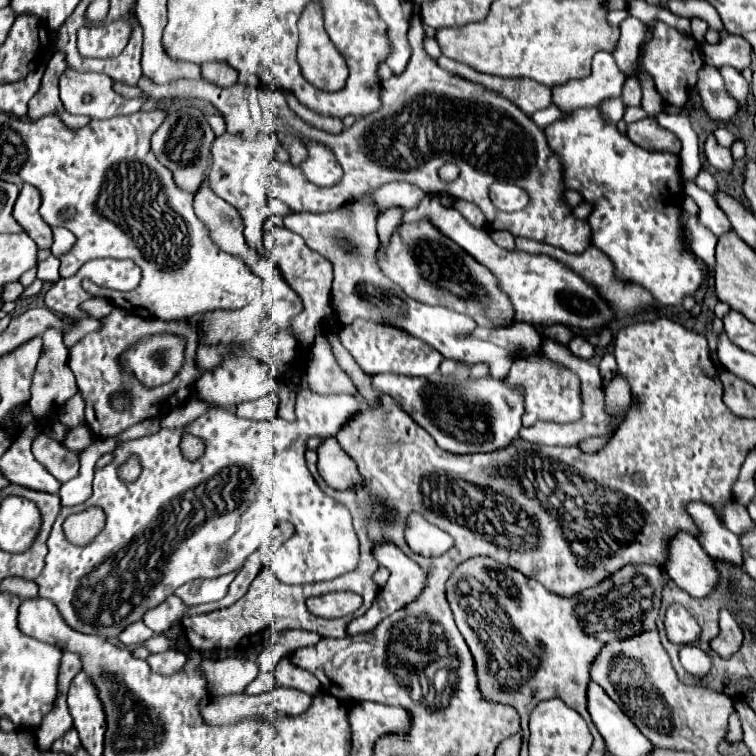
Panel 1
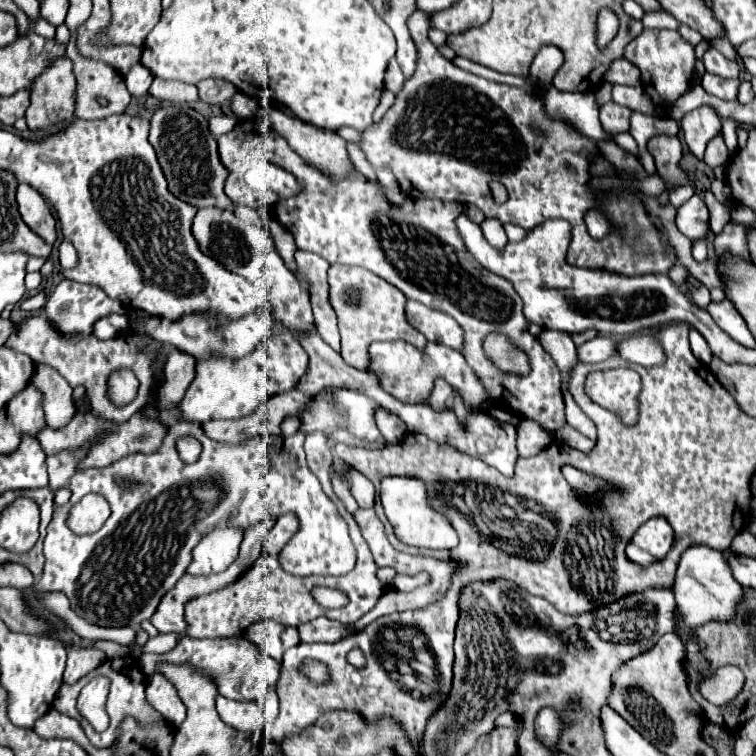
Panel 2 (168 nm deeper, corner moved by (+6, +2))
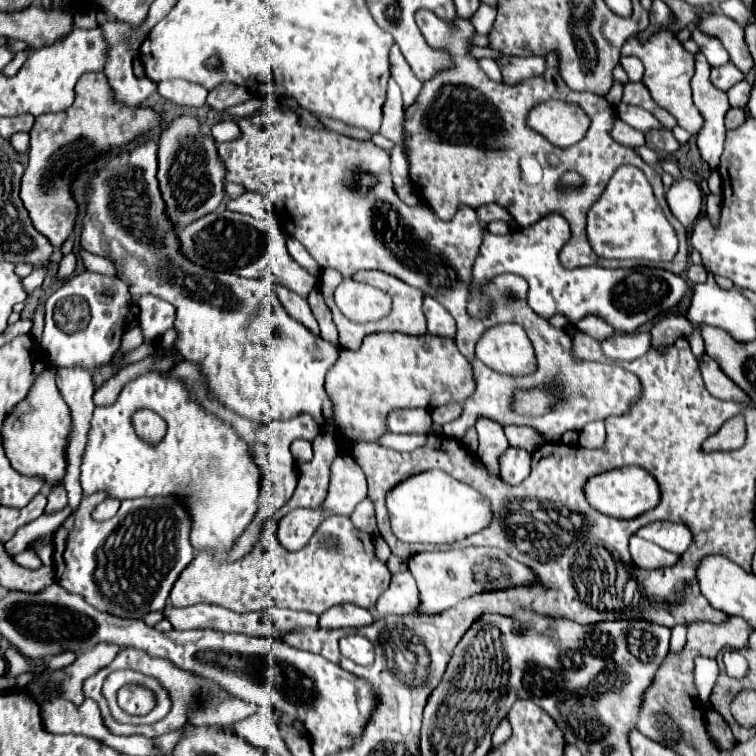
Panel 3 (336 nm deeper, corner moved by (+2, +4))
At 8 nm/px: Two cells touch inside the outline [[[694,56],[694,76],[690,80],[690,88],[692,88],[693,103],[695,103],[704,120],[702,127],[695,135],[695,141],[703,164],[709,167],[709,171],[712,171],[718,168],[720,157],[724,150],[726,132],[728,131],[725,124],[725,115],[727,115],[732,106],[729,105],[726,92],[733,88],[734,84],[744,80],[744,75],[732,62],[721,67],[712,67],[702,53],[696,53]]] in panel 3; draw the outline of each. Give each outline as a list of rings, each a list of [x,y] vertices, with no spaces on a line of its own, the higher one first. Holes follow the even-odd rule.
[[[696,53],[694,56],[694,76],[693,79],[690,80],[690,88],[692,88],[693,103],[695,103],[697,110],[699,110],[704,120],[702,127],[695,135],[695,141],[703,164],[709,167],[709,171],[712,171],[718,168],[720,157],[724,150],[726,132],[728,131],[725,124],[725,115],[727,115],[732,106],[729,105],[727,93],[713,86],[710,80],[710,70],[712,66],[707,62],[705,55]]]
[[[729,62],[721,67],[711,67],[710,80],[715,88],[728,92],[734,84],[744,80],[744,75],[735,64]]]

